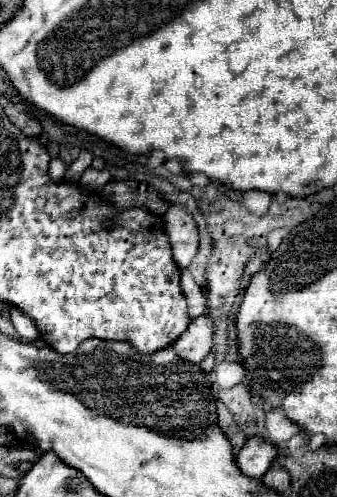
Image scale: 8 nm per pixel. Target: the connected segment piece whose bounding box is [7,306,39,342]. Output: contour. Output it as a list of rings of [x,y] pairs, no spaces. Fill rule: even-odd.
[[[9,306],[7,314],[9,314],[9,318],[11,318],[11,322],[13,322],[13,326],[15,326],[15,330],[19,332],[21,338],[25,338],[29,342],[35,342],[39,338],[39,332],[37,332],[35,322],[29,320],[21,310],[17,310],[15,306]]]

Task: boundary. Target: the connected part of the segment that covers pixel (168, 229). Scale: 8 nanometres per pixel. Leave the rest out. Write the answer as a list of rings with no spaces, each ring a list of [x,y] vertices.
[[[171,206],[165,212],[165,234],[169,236],[173,258],[179,268],[187,268],[197,252],[197,228],[189,212],[181,206]]]

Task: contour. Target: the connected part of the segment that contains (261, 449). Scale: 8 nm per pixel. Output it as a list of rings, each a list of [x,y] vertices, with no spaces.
[[[253,436],[237,454],[239,470],[249,478],[261,478],[277,456],[277,448],[261,436]]]

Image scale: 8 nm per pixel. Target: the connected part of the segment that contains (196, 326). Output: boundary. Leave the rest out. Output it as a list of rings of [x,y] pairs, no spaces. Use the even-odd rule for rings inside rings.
[[[205,314],[191,320],[189,328],[173,342],[173,350],[185,362],[197,366],[213,346],[213,320]]]

